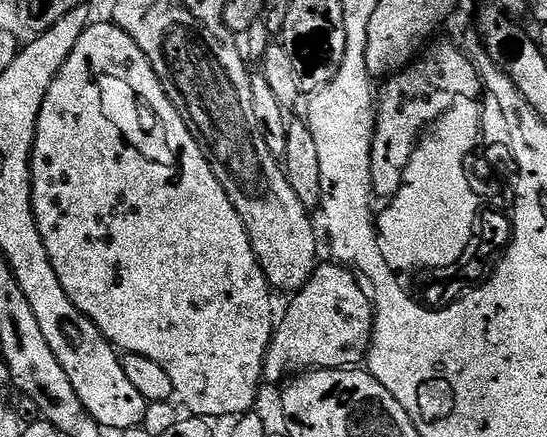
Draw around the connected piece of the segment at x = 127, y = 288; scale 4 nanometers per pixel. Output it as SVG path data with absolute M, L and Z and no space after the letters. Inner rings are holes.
M87 25L72 55L68 55L64 67L48 87L48 95L38 116L34 151L30 155L30 179L34 218L38 224L40 239L44 239L48 259L56 271L56 279L60 279L60 287L64 287L68 299L72 299L74 306L106 336L115 350L139 353L152 359L152 363L160 363L160 367L168 371L168 379L172 379L175 394L179 398L182 396L183 403L190 408L187 410L193 416L234 419L251 412L255 408L254 400L258 397L258 385L263 384L264 359L276 328L276 313L274 317L274 305L270 302L270 284L266 282L264 271L252 251L248 231L236 207L232 207L220 179L216 179L208 159L203 155L202 146L188 131L186 120L178 114L176 107L162 90L160 79L152 63L148 63L144 51L136 47L136 43L119 25Z

